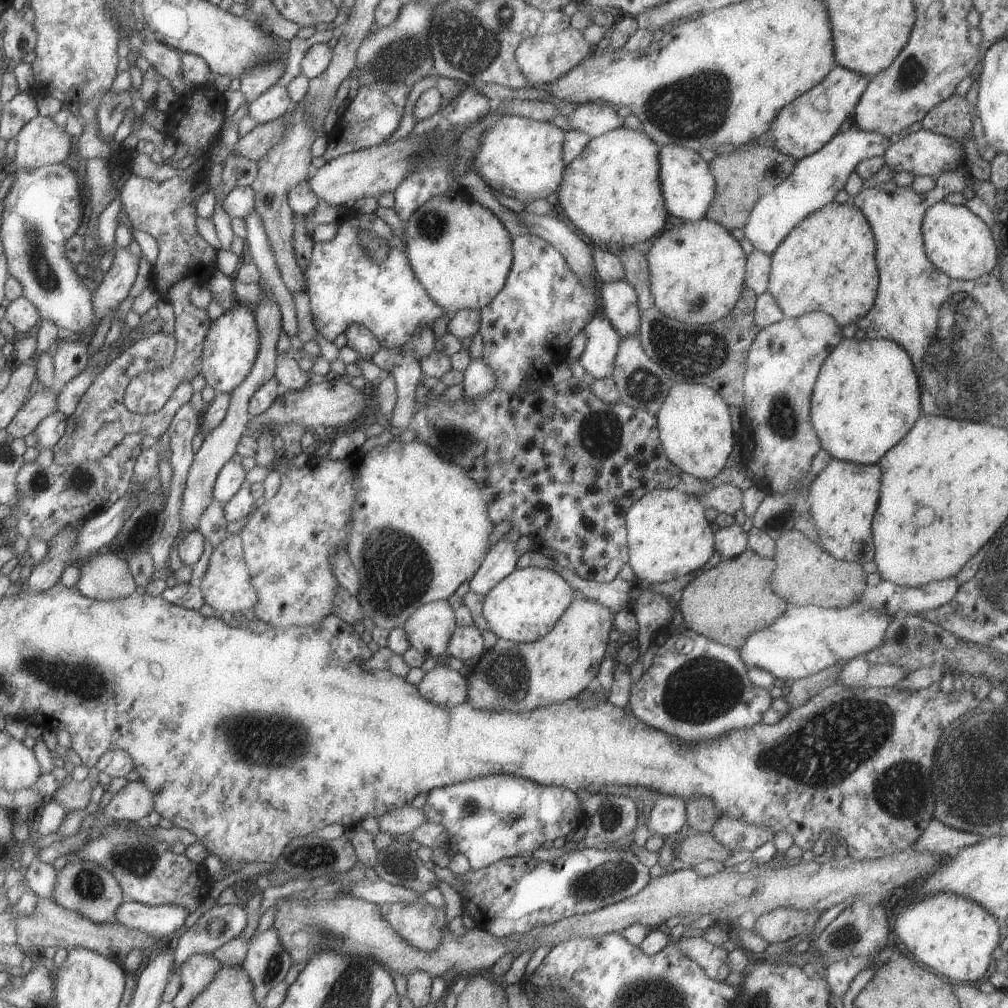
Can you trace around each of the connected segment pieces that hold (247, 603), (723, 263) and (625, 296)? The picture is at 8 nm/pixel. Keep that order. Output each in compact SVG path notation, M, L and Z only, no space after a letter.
M228 534L209 556L209 563L205 576L196 582L202 591L204 604L209 605L216 614L235 613L252 609L257 603L257 594L251 583L250 573L242 552L242 543L237 534Z
M710 219L671 226L646 254L654 306L679 323L704 326L726 316L744 290L745 252L723 226Z
M623 279L599 281L598 294L603 305L603 316L621 337L637 335L640 313L636 293Z

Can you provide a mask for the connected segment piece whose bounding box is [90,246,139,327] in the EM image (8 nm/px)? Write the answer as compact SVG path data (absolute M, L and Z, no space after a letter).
M115 246L114 249L111 267L104 275L101 284L95 285L90 296L94 311L94 327L108 310L117 310L127 297L127 292L138 274L138 259L127 248Z

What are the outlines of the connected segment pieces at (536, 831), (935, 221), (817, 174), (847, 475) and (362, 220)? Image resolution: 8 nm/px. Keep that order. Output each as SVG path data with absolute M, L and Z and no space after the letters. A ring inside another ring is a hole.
M495 774L476 777L445 787L433 788L427 793L425 805L420 809L428 822L442 825L450 840L457 844L457 850L469 862L471 869L481 869L506 857L530 855L544 842L564 837L570 828L581 827L586 815L583 813L580 799L574 792L556 785L538 783L507 775Z
M937 202L925 212L920 228L927 259L948 278L969 281L996 272L999 255L990 228L965 205Z
M855 124L847 132L838 132L837 136L829 142L829 155L827 144L813 155L802 157L796 162L791 175L756 201L749 217L746 219L744 237L751 243L754 250L771 255L784 237L804 217L831 203L834 196L843 189L849 175L861 160L883 155L890 144L887 137L879 132L859 129Z
M832 459L808 489L809 514L819 538L819 544L833 558L849 563L872 561L872 519L877 509L882 472L877 464L861 465Z
M364 213L363 215L347 218L339 225L335 238L331 241L314 242L311 258L315 266L321 270L321 276L309 280L305 291L309 296L311 305L311 317L315 330L325 341L332 342L336 336L345 333L351 324L357 324L367 328L372 336L379 342L383 349L391 349L409 344L411 336L423 326L430 329L434 321L441 315L445 315L423 291L423 288L416 282L411 268L408 266L404 252L404 234L401 237L393 236L389 226L381 218L377 218L374 213ZM364 231L369 237L376 237L381 241L386 241L389 250L382 261L374 261L367 253L358 235Z

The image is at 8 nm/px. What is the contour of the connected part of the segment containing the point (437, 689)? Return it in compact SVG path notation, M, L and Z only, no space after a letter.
M585 598L573 600L559 616L551 631L542 638L531 643L515 643L497 639L494 648L484 652L476 665L476 670L466 678L460 676L456 671L449 670L448 667L434 667L431 671L425 672L423 679L417 684L418 694L424 700L442 708L452 708L468 701L475 709L511 713L550 706L573 699L589 684L595 682L600 664L604 660L603 655L605 648L607 648L609 632L616 626L613 623L612 615L613 613L599 602Z

